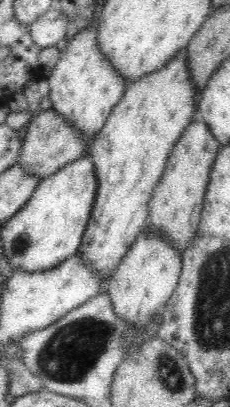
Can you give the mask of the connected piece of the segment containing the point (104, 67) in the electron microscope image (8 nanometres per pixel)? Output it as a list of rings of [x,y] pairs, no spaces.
[[[96,22],[89,24],[68,41],[47,78],[50,81],[48,97],[51,110],[77,128],[81,138],[85,138],[87,142],[83,147],[83,156],[89,156],[90,143],[105,125],[111,110],[119,103],[126,88],[123,76],[111,68],[107,58],[97,48]]]

